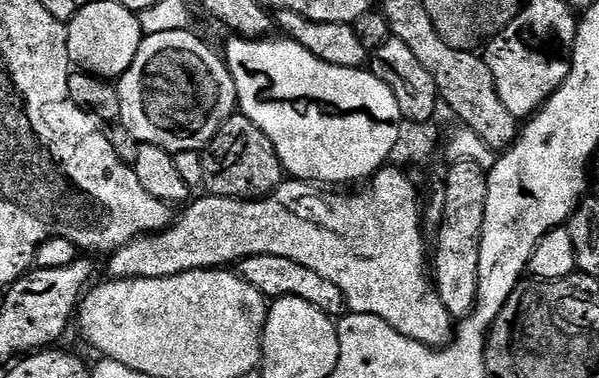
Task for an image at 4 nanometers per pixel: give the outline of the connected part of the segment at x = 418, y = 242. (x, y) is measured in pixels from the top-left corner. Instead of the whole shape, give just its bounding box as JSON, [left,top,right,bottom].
[109,166,456,350]

